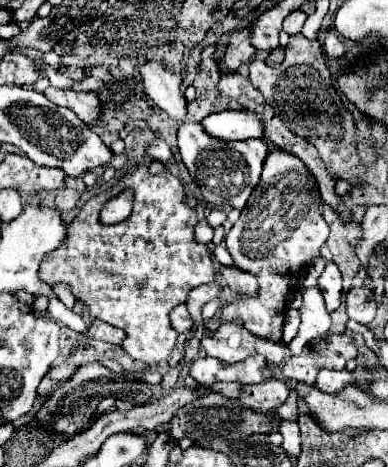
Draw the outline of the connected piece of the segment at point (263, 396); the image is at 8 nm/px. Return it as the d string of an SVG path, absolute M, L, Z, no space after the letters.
M269 378L261 384L245 386L239 400L241 404L245 404L245 408L253 408L257 412L269 412L281 406L287 400L287 396L289 396L289 386L283 380Z

